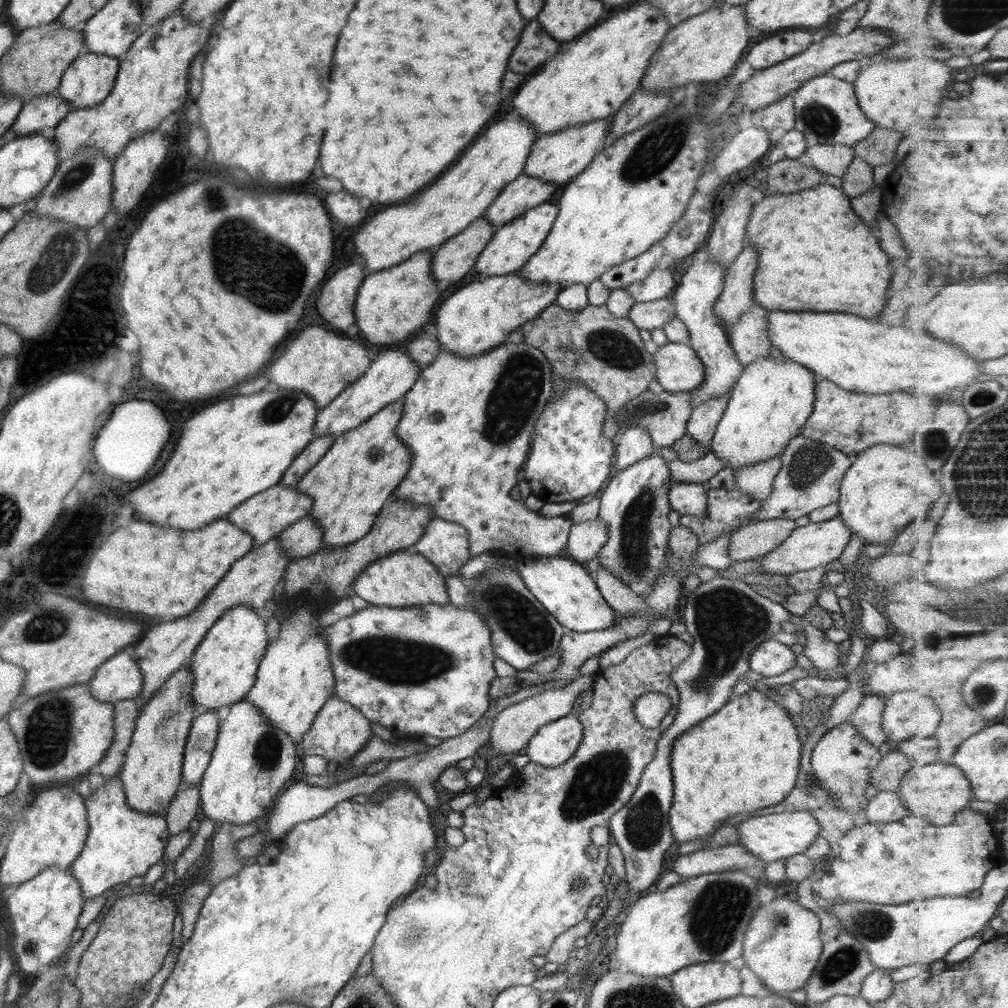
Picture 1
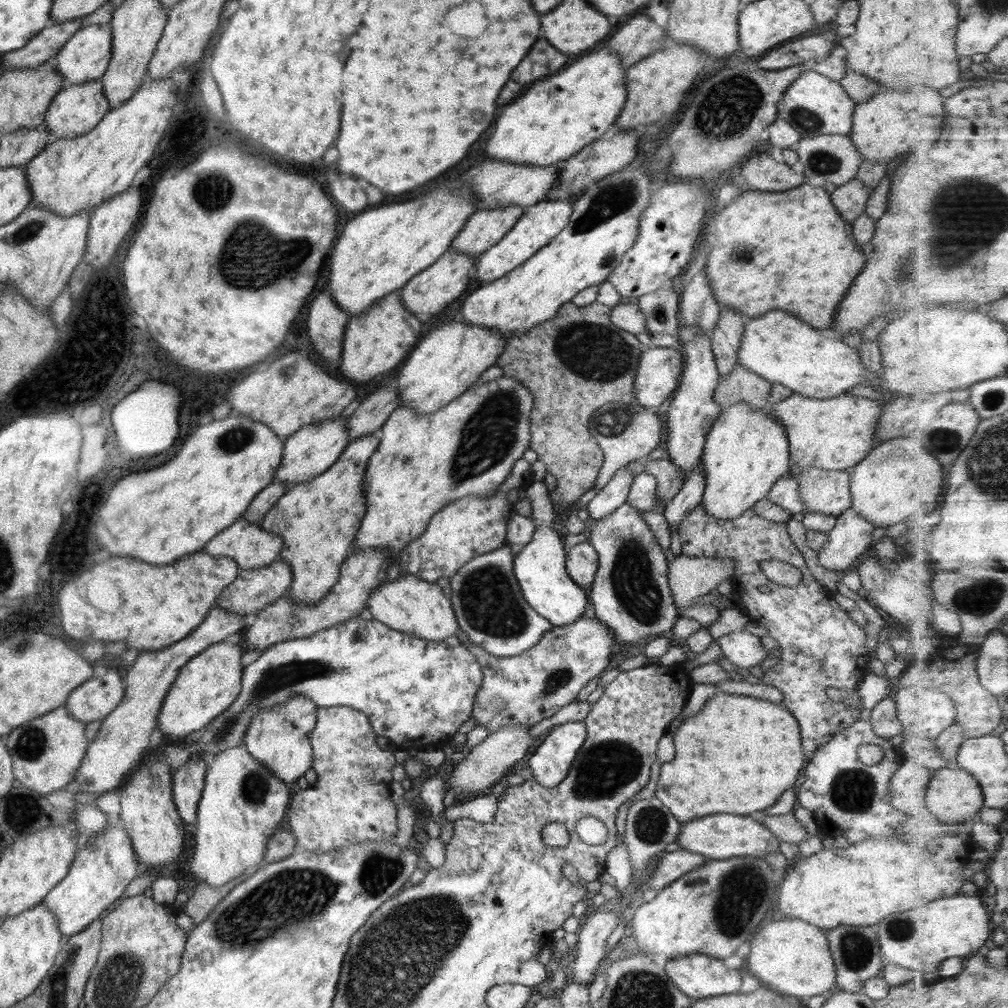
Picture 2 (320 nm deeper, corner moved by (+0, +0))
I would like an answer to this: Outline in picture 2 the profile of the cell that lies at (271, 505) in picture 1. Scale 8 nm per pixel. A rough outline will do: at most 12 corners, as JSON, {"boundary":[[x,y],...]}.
{"boundary":[[241,517],[203,548],[239,570],[270,565],[285,544]]}

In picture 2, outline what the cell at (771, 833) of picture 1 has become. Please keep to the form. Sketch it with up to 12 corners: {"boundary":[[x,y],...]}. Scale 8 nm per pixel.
{"boundary":[[756,819],[681,823],[677,843],[706,858],[765,858],[781,840]]}

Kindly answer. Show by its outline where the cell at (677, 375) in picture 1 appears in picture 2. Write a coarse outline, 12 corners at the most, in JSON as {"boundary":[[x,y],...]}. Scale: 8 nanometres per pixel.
{"boundary":[[649,346],[634,377],[635,401],[657,408],[679,386],[681,351]]}

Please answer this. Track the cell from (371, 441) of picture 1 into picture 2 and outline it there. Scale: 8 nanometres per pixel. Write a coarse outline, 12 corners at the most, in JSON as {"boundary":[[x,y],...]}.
{"boundary":[[380,430],[288,489],[260,523],[283,538],[286,595],[316,604],[366,512]]}

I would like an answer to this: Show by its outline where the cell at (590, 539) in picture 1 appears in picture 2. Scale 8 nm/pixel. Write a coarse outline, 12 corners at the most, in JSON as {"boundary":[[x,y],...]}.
{"boundary":[[588,541],[565,556],[568,576],[590,590],[598,570],[598,555]]}

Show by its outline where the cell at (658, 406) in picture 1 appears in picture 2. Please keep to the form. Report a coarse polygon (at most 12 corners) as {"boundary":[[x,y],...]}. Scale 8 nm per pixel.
{"boundary":[[600,408],[588,430],[603,452],[593,486],[659,446],[656,408]]}

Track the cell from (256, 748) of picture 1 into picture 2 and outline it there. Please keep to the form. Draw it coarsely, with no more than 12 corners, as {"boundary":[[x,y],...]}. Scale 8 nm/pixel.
{"boundary":[[244,743],[213,757],[189,864],[218,888],[261,866],[289,786]]}

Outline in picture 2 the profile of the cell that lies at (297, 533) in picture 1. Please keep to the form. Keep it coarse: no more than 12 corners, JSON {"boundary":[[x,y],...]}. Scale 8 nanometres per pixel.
{"boundary":[[280,558],[239,570],[215,604],[257,615],[284,597],[290,566]]}

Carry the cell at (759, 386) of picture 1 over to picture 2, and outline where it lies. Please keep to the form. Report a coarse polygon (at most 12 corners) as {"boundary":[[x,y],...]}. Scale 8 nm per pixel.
{"boundary":[[745,402],[702,451],[708,514],[732,520],[790,470],[783,424]]}

